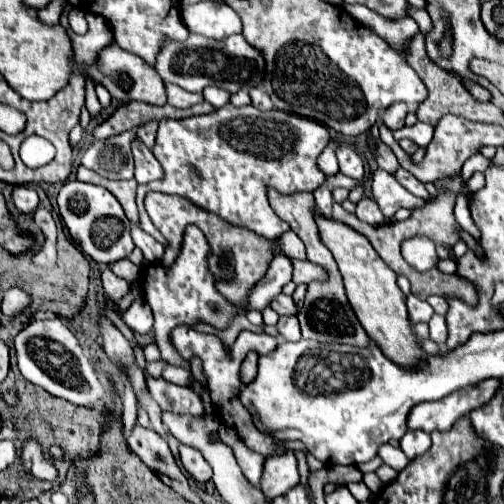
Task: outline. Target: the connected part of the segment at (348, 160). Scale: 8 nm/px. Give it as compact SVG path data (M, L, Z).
M339 144L335 156L339 160L339 172L341 174L357 178L357 180L363 178L363 160L359 158L359 154L353 148L349 148L345 144Z

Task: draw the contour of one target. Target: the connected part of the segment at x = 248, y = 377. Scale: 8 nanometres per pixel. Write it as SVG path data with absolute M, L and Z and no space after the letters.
M255 352L247 354L247 358L241 364L241 382L247 384L253 380L253 376L257 376L257 354Z

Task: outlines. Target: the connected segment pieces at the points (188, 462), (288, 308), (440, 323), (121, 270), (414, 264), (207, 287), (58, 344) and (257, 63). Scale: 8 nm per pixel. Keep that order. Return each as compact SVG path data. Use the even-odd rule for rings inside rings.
M181 444L179 446L179 454L181 454L181 462L185 466L185 470L197 480L197 482L207 482L211 480L211 466L209 462L203 458L203 454L191 446Z
M279 294L271 304L269 308L273 308L277 314L287 314L287 316L293 316L297 314L297 306L293 302L291 296L285 296L285 294Z
M433 314L433 318L429 320L429 328L431 328L431 340L437 342L439 346L443 346L445 340L447 340L447 324L445 324L445 316Z
M119 260L119 262L115 262L113 266L111 266L111 270L117 274L117 276L121 276L121 278L125 278L125 280L129 280L129 282L135 282L137 278L139 278L139 274L141 274L141 268L137 266L137 264L133 264L131 260Z
M415 236L411 240L407 238L407 242L401 244L401 252L407 264L419 272L431 270L439 262L439 256L435 252L435 242L427 236Z
M187 226L183 248L181 248L181 254L175 260L175 264L169 270L165 270L159 264L145 268L143 292L153 310L153 318L155 318L153 330L155 330L155 342L161 350L161 358L167 360L169 364L175 364L175 366L181 366L187 370L189 370L189 362L183 360L179 354L173 354L173 346L169 340L173 326L197 324L197 320L199 320L199 322L205 322L205 324L211 324L211 326L223 330L233 322L233 318L237 314L243 314L215 290L213 276L207 270L207 254L209 254L209 246L207 246L203 232L197 230L197 226Z
M41 320L41 324L29 324L15 338L17 364L25 380L41 386L49 394L63 398L77 406L95 406L105 398L105 386L99 382L91 360L83 354L83 348L75 334L61 320Z
M191 34L187 42L167 42L157 58L157 72L163 82L177 84L189 92L201 92L205 86L217 86L227 92L237 92L239 88L249 90L251 86L261 86L265 74L265 60L245 42L241 34L229 36L221 42Z

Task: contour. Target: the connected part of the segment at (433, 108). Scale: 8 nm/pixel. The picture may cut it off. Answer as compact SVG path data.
M417 32L411 40L409 40L409 50L405 50L405 56L407 56L407 62L409 66L421 76L421 80L425 82L427 90L429 90L429 98L425 102L419 104L417 108L417 118L421 122L427 122L431 126L437 126L437 122L445 116L445 114L455 114L455 116L463 116L467 120L481 120L481 122L489 122L491 118L491 108L489 104L485 102L479 102L475 100L465 88L463 84L453 76L453 74L447 74L445 70L439 70L437 64L429 62L427 54L425 54L425 38L421 32Z

